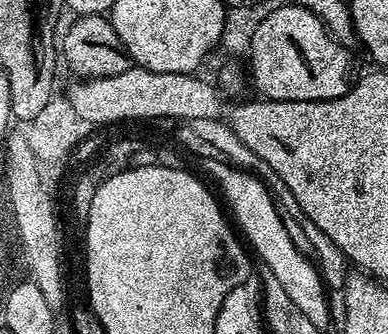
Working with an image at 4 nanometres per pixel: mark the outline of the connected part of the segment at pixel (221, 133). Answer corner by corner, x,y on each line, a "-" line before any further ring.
196,119
193,120
192,127
194,127
195,137
200,142
207,143
214,150
211,152
217,153
223,160
229,161
233,166
240,167
244,171
249,171
251,175
258,176
270,188
274,196
274,202
284,212
285,218
293,224
296,231
296,226
298,226
299,232
297,231
297,234
299,236
302,234
314,246
315,256
313,255
313,258
320,268
322,282
330,289
345,287
348,274
348,260
346,256
342,254
341,249
332,240
324,237
324,233
320,233
320,229
316,229
316,225
312,225
312,221
308,221
308,213
304,213
304,209
300,209
300,204
296,202
296,197
292,197
292,189
288,189
288,185
284,185
284,181
280,181
279,175
266,162
260,161
260,157
256,157
256,153
252,153
252,149
248,149
248,145
244,145
244,141
240,141
240,137
236,137
236,133
232,133
230,126
222,119

